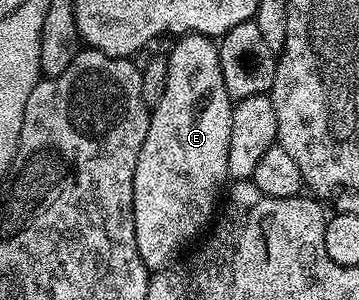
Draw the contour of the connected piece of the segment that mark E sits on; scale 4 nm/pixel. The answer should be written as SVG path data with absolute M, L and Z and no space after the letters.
M181 35L173 43L176 44L172 51L167 52L166 93L162 101L151 108L146 141L142 141L142 153L138 153L138 165L134 165L136 244L142 261L150 269L168 266L204 226L207 228L213 222L218 200L229 182L230 121L234 100L226 93L222 81L220 48L206 35Z

